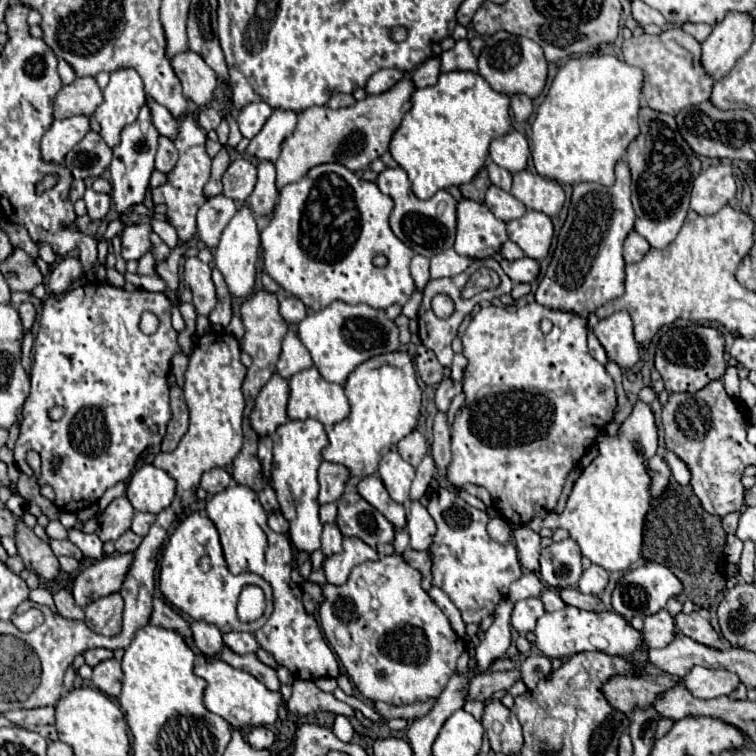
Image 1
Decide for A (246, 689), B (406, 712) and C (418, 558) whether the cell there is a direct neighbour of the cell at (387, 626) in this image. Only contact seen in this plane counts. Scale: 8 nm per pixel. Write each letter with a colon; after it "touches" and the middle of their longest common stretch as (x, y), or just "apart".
A: apart
B: touches (405, 703)
C: touches (417, 570)

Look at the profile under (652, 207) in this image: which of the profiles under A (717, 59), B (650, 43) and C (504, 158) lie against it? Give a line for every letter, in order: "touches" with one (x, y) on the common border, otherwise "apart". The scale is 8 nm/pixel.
A: apart
B: touches (656, 110)
C: apart

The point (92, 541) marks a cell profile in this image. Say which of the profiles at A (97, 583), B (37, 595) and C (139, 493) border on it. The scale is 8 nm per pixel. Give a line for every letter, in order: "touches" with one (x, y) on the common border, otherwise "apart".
A: touches (97, 559)
B: apart
C: apart

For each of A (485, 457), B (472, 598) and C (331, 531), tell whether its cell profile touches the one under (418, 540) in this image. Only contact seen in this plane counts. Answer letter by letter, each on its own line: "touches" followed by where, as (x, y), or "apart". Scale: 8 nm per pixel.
A: apart
B: touches (435, 527)
C: apart

